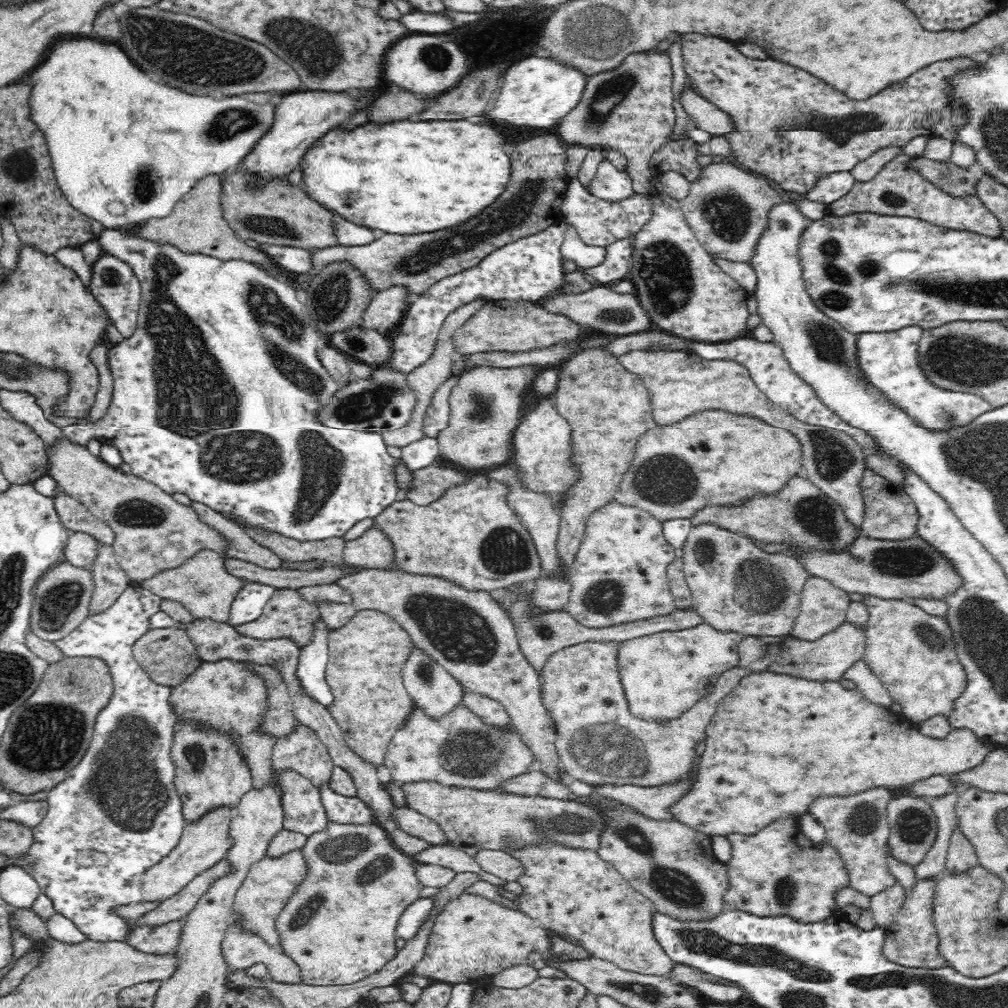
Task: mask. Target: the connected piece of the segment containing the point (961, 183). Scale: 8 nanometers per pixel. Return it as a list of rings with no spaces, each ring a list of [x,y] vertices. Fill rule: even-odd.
[[[923,156],[910,158],[907,164],[909,168],[917,170],[925,179],[956,198],[975,194],[976,182],[985,176],[980,170],[970,172],[969,169],[964,170],[951,161],[934,162]]]

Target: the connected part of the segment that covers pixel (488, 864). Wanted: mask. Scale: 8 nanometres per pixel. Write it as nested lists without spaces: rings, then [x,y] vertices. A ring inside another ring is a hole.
[[[480,850],[475,857],[483,872],[496,876],[502,881],[515,882],[524,875],[524,864],[514,859],[513,853],[502,850]]]

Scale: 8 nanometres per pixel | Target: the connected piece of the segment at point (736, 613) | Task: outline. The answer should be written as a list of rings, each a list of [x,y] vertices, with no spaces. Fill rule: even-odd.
[[[712,523],[691,528],[683,546],[682,567],[690,587],[692,606],[707,625],[720,632],[742,635],[790,634],[800,612],[801,592],[810,577],[792,556],[768,553],[750,537]]]

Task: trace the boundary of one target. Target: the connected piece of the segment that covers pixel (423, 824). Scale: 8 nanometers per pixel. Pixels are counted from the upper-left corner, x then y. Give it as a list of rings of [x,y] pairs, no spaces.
[[[410,807],[394,808],[392,816],[402,831],[425,840],[430,845],[450,845],[450,839],[432,818]]]

